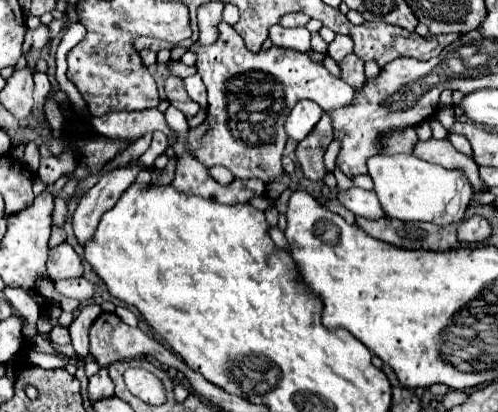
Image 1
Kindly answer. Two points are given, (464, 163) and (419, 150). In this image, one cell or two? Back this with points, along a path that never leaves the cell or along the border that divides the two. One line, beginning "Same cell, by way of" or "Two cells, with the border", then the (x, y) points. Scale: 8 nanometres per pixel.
Same cell, by way of (444, 150)

